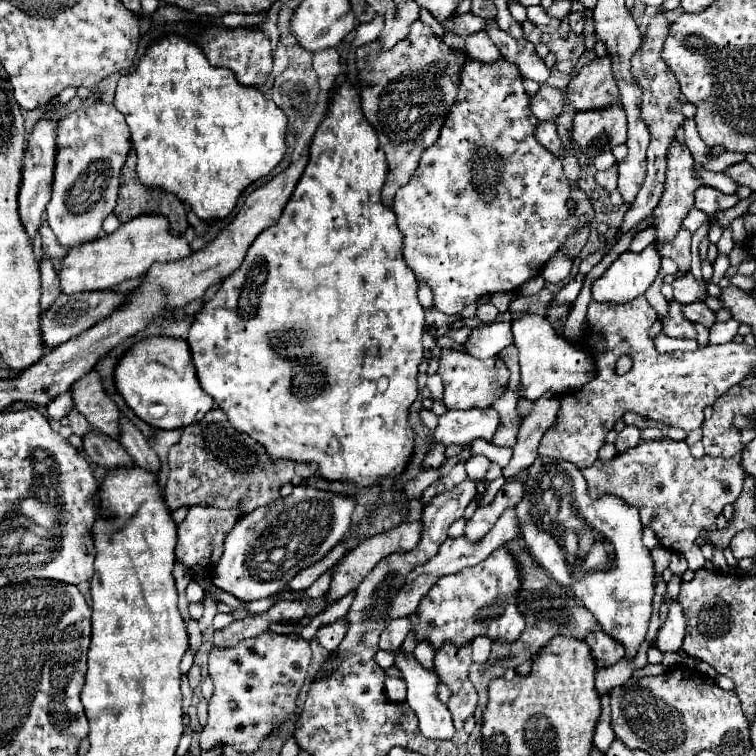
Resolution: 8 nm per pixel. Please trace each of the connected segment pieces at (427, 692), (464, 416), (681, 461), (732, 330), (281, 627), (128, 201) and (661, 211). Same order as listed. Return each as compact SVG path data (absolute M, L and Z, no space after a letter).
M401 649L395 651L395 665L399 667L399 671L403 673L403 679L407 683L407 703L413 709L413 713L419 719L419 731L423 733L423 737L427 739L451 739L455 729L453 729L453 721L451 721L451 713L449 709L437 699L437 683L439 677L435 671L427 671L425 667L421 667L413 655L405 655Z
M493 407L471 411L447 411L439 417L439 425L435 429L435 443L463 445L473 443L475 439L491 443L499 421L501 419Z
M641 441L637 447L619 453L611 461L597 459L591 467L581 469L587 491L599 499L603 495L617 495L627 505L637 507L641 523L651 527L661 545L683 553L691 571L705 567L705 557L697 539L705 531L713 531L715 519L725 505L737 501L743 491L745 471L741 467L741 453L735 457L701 457L693 459L689 447L677 441Z
M729 319L727 323L717 323L715 329L711 329L711 345L713 343L727 343L727 341L733 341L733 337L737 335L737 329L739 329L739 321L733 321Z
M353 591L341 598L337 603L329 606L322 613L311 617L311 622L304 626L300 625L285 625L278 622L271 622L269 629L275 633L296 633L300 634L303 638L311 640L314 636L312 633L316 632L317 629L323 624L329 624L335 622L337 619L344 617L353 602L354 595Z
M131 151L121 175L121 191L119 201L115 205L115 217L121 223L127 223L139 215L161 215L169 219L169 231L173 235L183 235L189 227L185 205L171 193L163 193L157 189L147 189L141 185L135 173L135 153Z
M673 141L671 145L671 153L669 153L669 161L667 161L667 181L665 181L665 191L663 197L659 201L659 205L655 207L653 215L653 227L657 231L657 239L661 243L669 243L675 239L677 231L681 229L681 221L683 217L689 213L689 209L693 209L693 193L695 189L701 185L701 179L693 175L693 157L689 153L689 149L685 145L681 145L679 141Z

